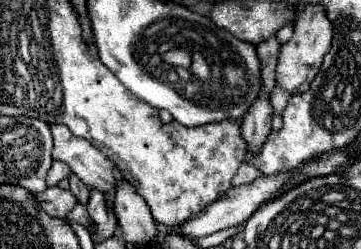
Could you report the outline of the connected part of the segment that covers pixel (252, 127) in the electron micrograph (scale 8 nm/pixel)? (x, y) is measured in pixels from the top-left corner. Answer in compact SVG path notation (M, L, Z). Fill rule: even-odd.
M261 89L241 123L241 133L243 139L247 141L247 149L259 151L259 147L271 133L271 117L273 117L273 107L271 107L269 93Z

